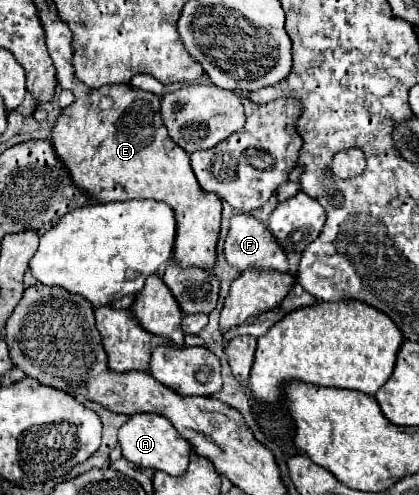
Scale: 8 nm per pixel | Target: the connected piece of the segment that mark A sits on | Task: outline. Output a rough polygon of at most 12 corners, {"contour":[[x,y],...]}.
{"contour":[[159,414],[119,428],[123,456],[183,476],[191,446]]}

